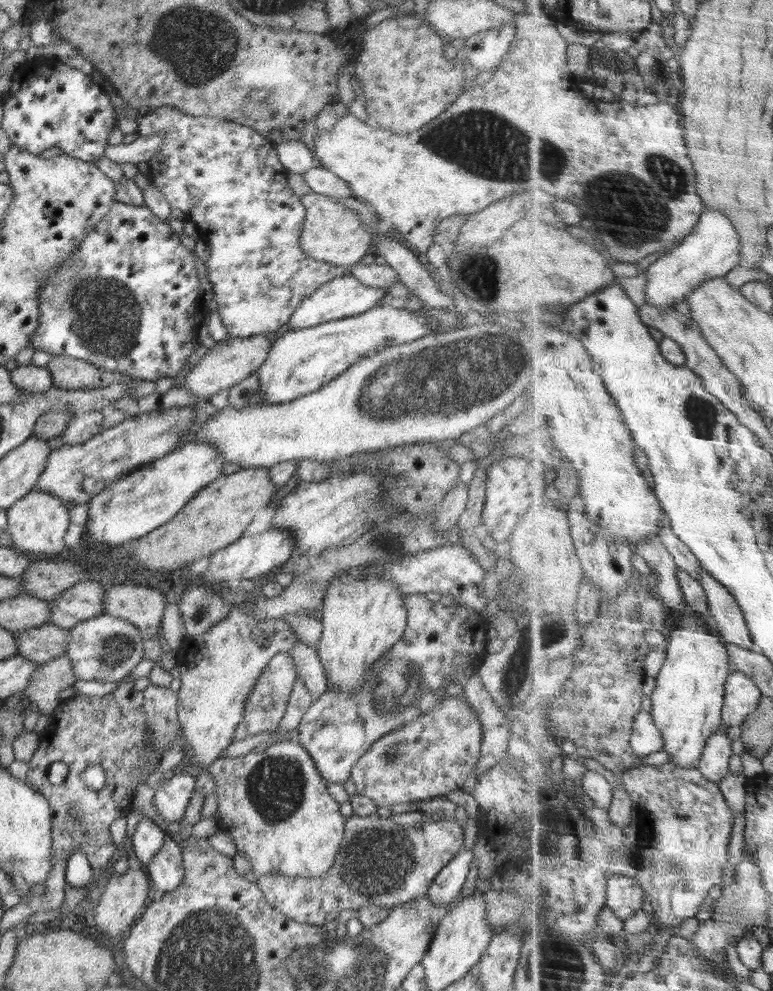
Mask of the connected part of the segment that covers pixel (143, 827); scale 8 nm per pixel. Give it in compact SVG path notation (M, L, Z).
M148 818L140 820L135 831L132 834L132 846L134 846L137 858L145 866L154 858L157 850L160 850L166 833L154 821Z

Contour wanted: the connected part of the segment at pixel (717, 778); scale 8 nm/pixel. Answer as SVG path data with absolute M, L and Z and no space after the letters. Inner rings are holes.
M724 724L719 732L708 741L707 749L698 762L698 767L703 773L714 782L720 784L724 777L730 773L730 758L734 754L734 744L730 734L729 725Z

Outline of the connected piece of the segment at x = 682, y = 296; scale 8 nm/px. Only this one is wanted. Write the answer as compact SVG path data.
M708 210L700 220L700 226L696 226L696 232L647 268L646 301L665 311L672 310L676 302L687 300L700 285L724 277L741 265L743 242L735 223L732 224L732 220L720 210Z

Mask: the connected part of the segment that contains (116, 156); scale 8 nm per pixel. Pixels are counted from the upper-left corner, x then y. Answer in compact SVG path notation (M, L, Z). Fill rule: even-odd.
M152 134L149 136L139 136L131 144L118 144L106 146L104 154L110 160L120 164L135 164L139 162L149 162L156 152L162 147L162 136Z

